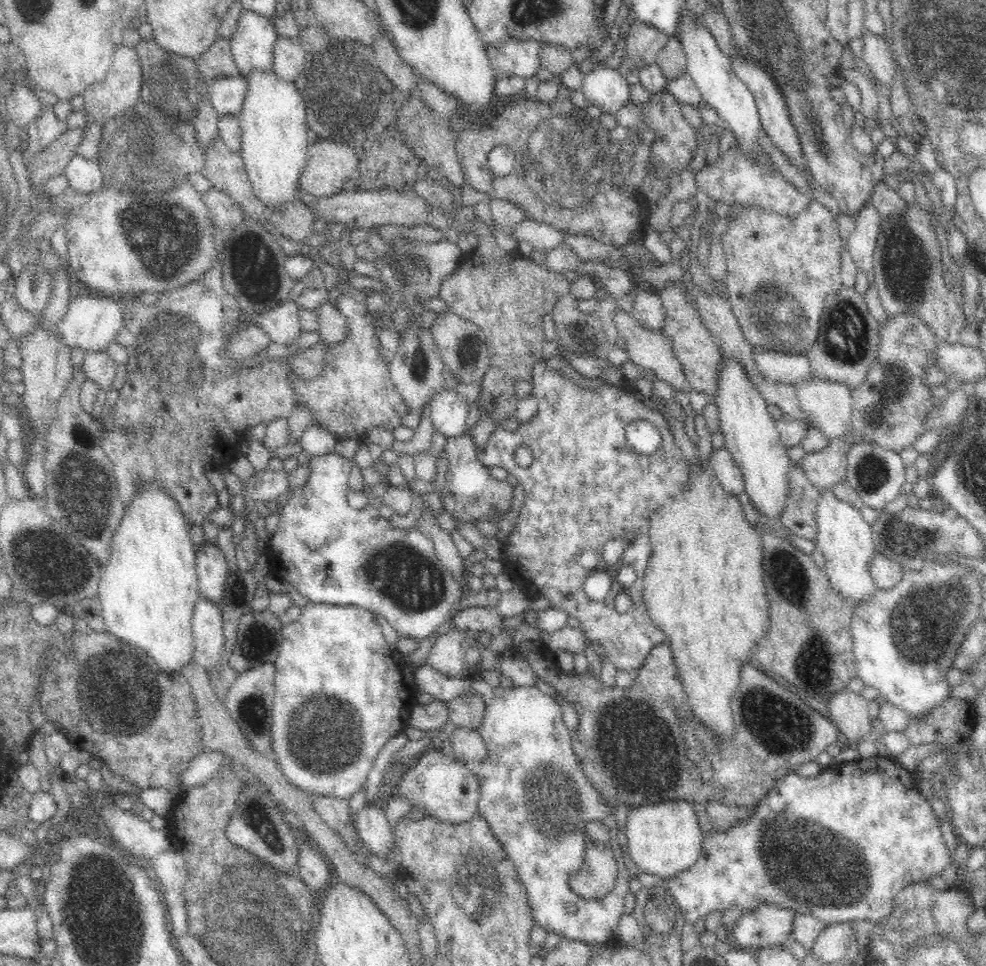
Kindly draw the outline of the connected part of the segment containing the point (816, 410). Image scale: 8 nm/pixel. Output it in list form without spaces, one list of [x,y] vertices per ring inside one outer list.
[[[812,374],[794,384],[806,415],[828,439],[851,434],[851,390],[842,382],[832,382]]]

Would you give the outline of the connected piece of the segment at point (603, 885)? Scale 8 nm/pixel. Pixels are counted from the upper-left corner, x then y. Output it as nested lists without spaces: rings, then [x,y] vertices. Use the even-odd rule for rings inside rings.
[[[598,862],[594,870],[583,868],[569,883],[574,893],[584,899],[602,899],[617,881],[617,862]]]

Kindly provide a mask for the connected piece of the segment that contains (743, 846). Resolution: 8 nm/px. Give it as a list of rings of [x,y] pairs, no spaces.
[[[881,753],[880,756],[871,759],[860,759],[855,763],[836,764],[825,768],[818,776],[803,777],[797,772],[790,772],[786,776],[775,781],[774,788],[766,793],[766,796],[757,804],[752,806],[752,812],[744,820],[736,820],[726,830],[718,830],[713,826],[704,828],[702,834],[702,848],[696,862],[684,872],[671,879],[661,882],[664,889],[677,903],[679,912],[685,923],[695,926],[699,920],[705,919],[711,913],[724,913],[736,907],[744,914],[756,912],[762,906],[771,908],[785,908],[792,910],[795,914],[806,914],[818,918],[825,928],[834,924],[844,924],[850,921],[860,923],[863,920],[872,921],[874,926],[881,924],[889,918],[894,897],[896,897],[905,886],[925,881],[926,878],[936,877],[944,867],[949,865],[948,848],[944,843],[944,837],[940,833],[940,826],[932,813],[929,799],[925,798],[917,789],[916,779],[913,774],[902,769],[898,763],[889,756]]]

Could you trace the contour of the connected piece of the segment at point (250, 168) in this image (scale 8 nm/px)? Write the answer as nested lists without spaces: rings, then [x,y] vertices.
[[[272,69],[270,71],[254,70],[245,77],[245,80],[247,83],[246,95],[237,115],[240,123],[240,155],[256,196],[264,204],[276,208],[286,202],[292,203],[300,172],[306,164],[306,150],[312,136],[306,126],[305,104],[295,82],[280,79]]]

